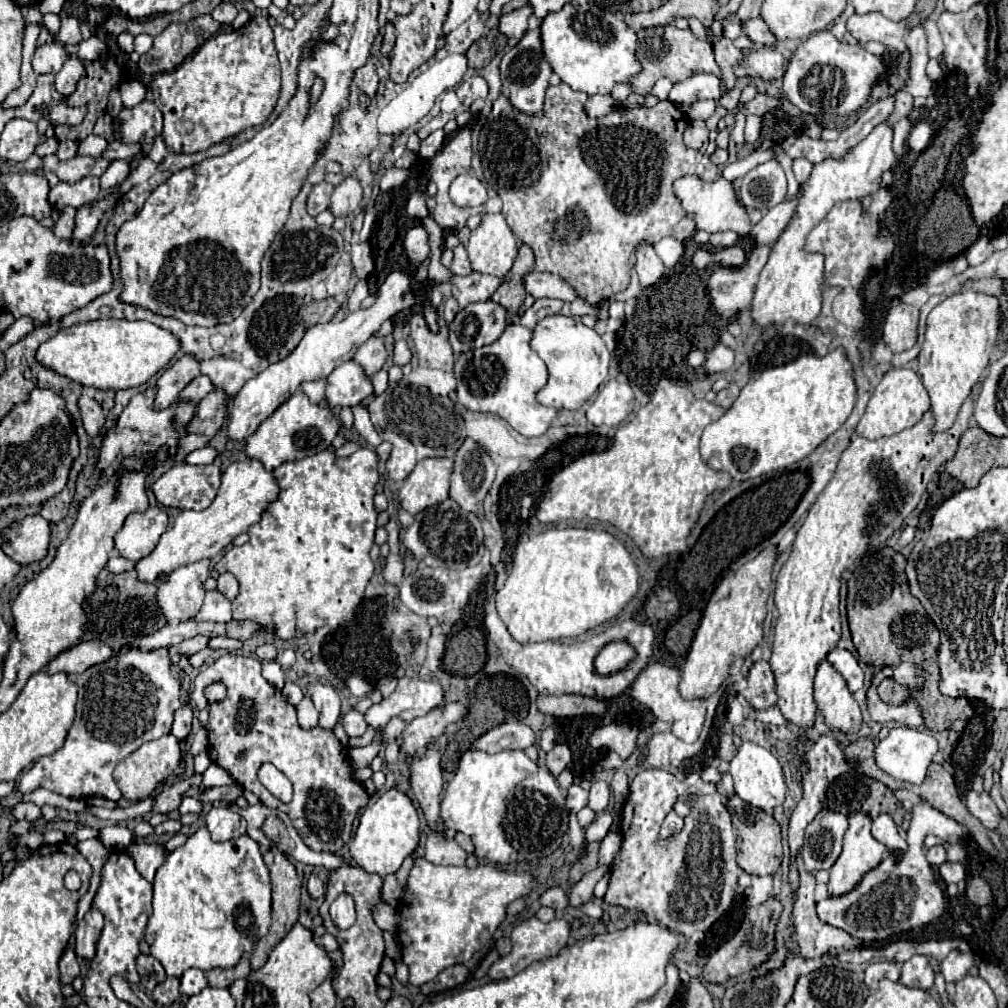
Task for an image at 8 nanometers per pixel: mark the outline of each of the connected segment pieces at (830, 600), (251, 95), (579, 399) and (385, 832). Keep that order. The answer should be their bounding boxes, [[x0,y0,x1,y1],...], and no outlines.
[[769,385,979,731],[151,15,281,153],[529,315,609,409],[349,789,419,877]]

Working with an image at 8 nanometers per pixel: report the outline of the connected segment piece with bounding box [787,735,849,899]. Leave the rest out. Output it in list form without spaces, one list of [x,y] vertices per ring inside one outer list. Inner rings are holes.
[[[821,735],[817,743],[813,743],[807,753],[805,753],[805,761],[809,765],[809,773],[803,777],[803,799],[797,803],[797,807],[791,813],[789,819],[789,835],[787,835],[787,843],[791,849],[791,867],[789,867],[789,885],[793,889],[793,899],[795,899],[795,891],[799,889],[799,873],[797,873],[797,863],[795,857],[799,853],[799,849],[803,847],[803,833],[805,827],[813,821],[813,817],[817,815],[817,811],[821,811],[825,799],[827,799],[827,787],[841,775],[841,773],[849,772],[849,765],[845,763],[845,755],[843,749],[839,747],[837,739],[833,735]]]

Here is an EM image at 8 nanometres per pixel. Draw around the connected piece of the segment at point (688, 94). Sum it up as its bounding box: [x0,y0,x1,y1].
[669,73,721,107]

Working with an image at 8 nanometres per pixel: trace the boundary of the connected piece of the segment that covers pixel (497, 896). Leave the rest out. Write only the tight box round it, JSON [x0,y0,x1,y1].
[399,857,533,987]

